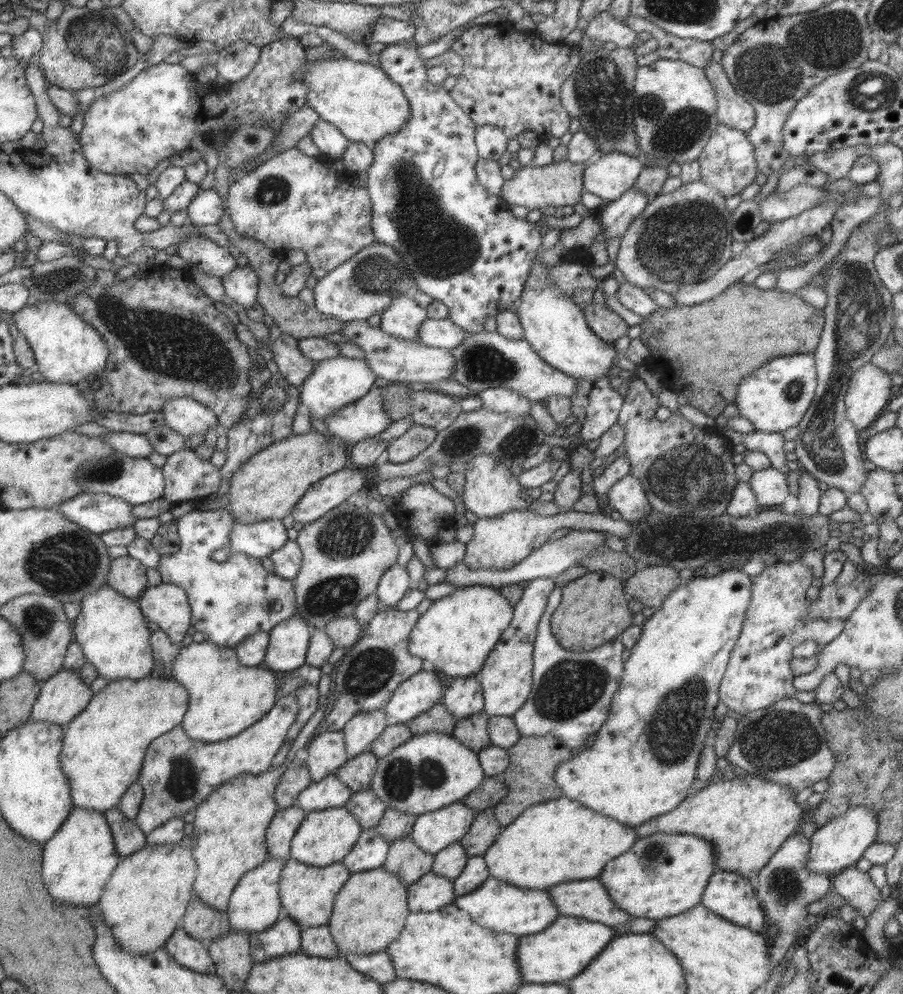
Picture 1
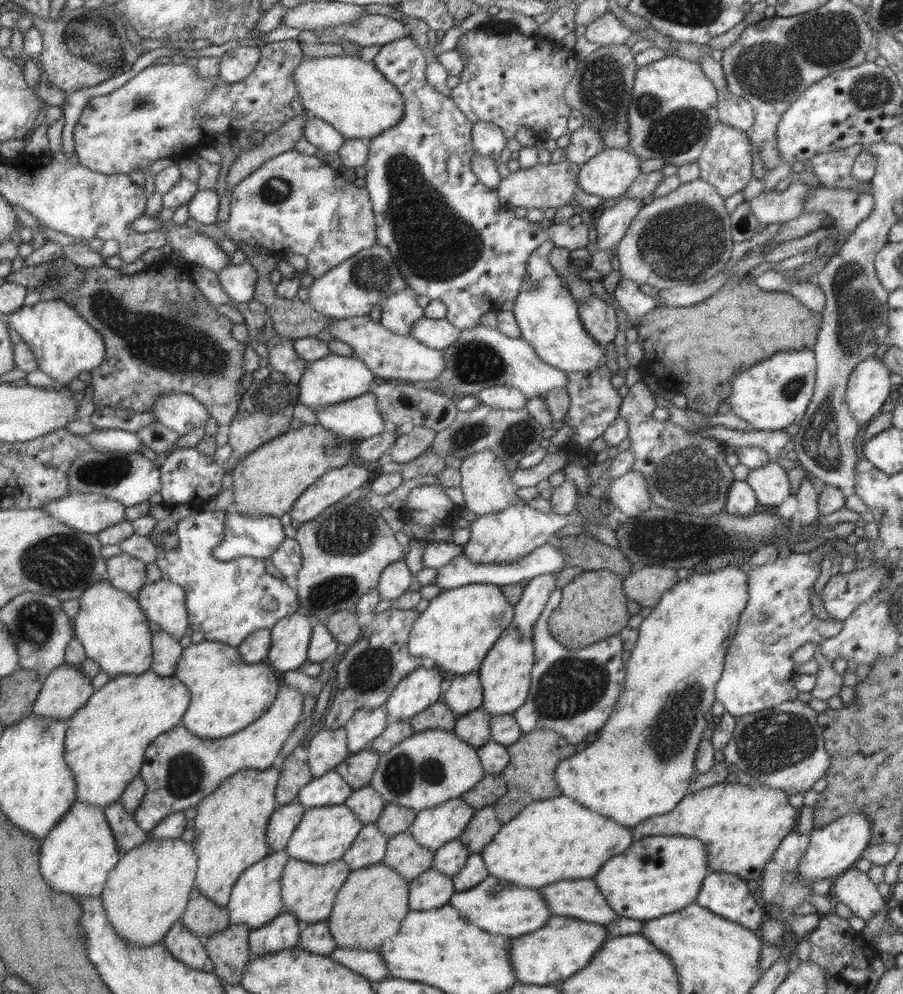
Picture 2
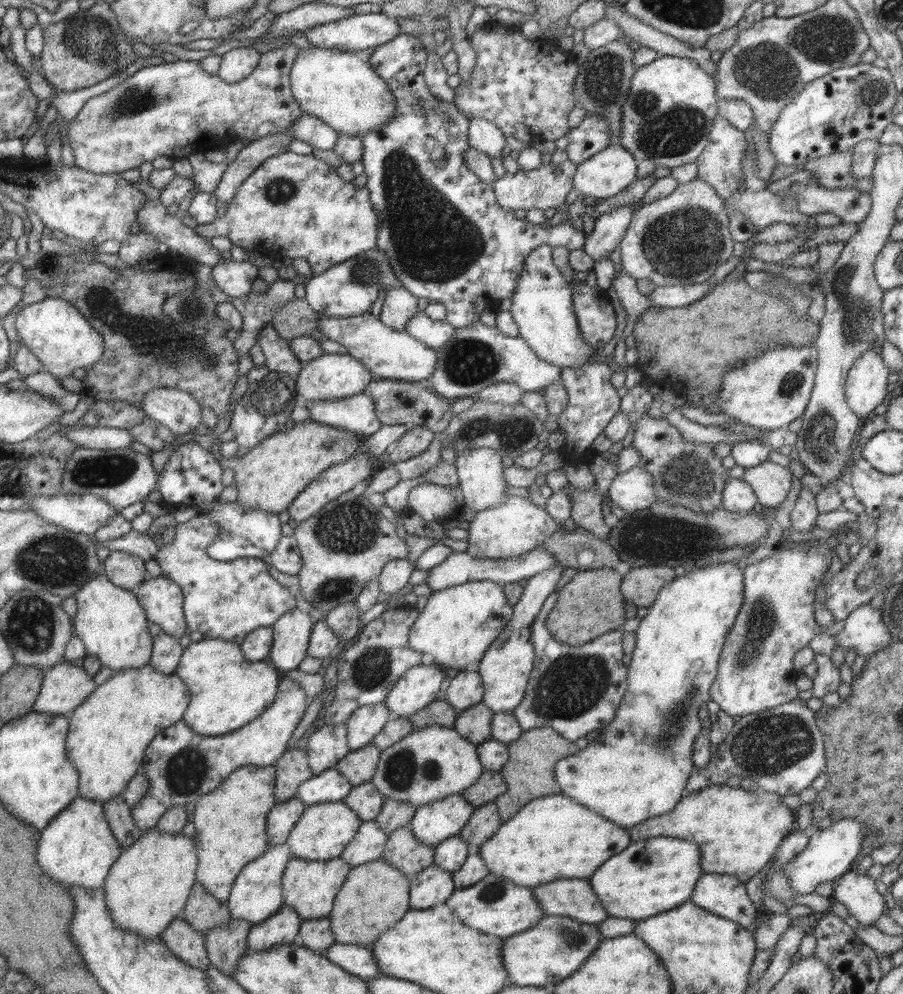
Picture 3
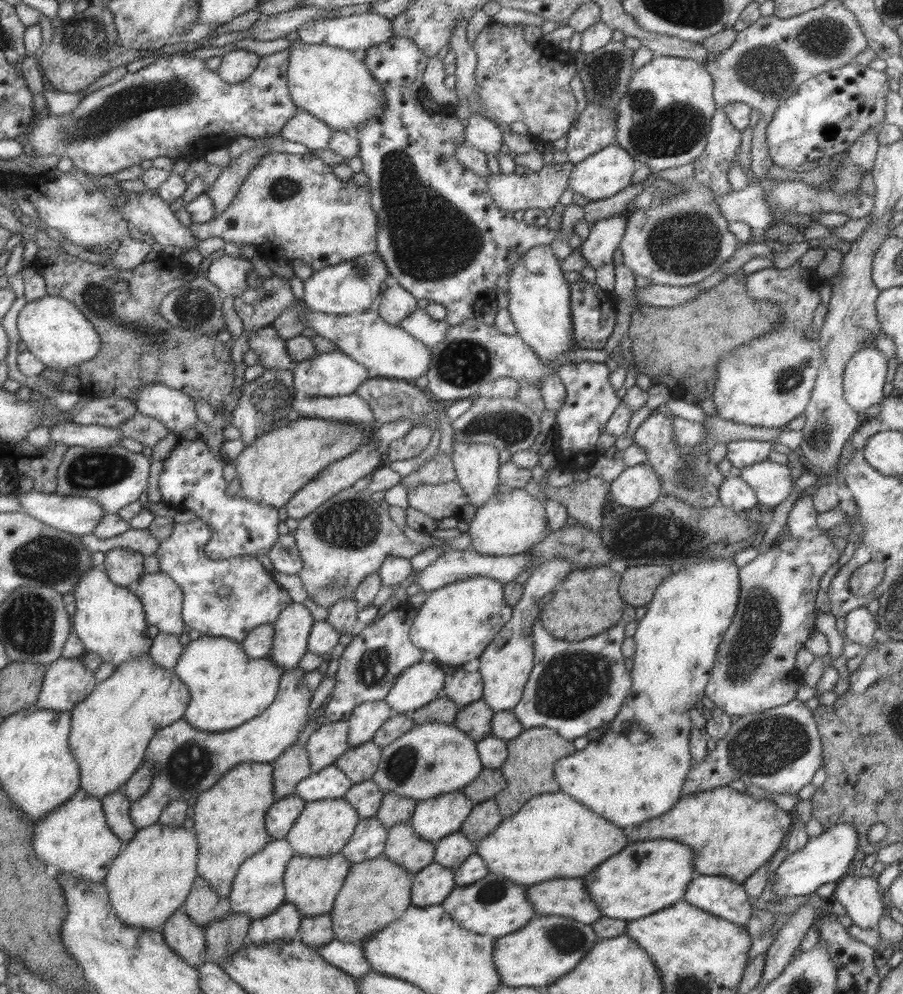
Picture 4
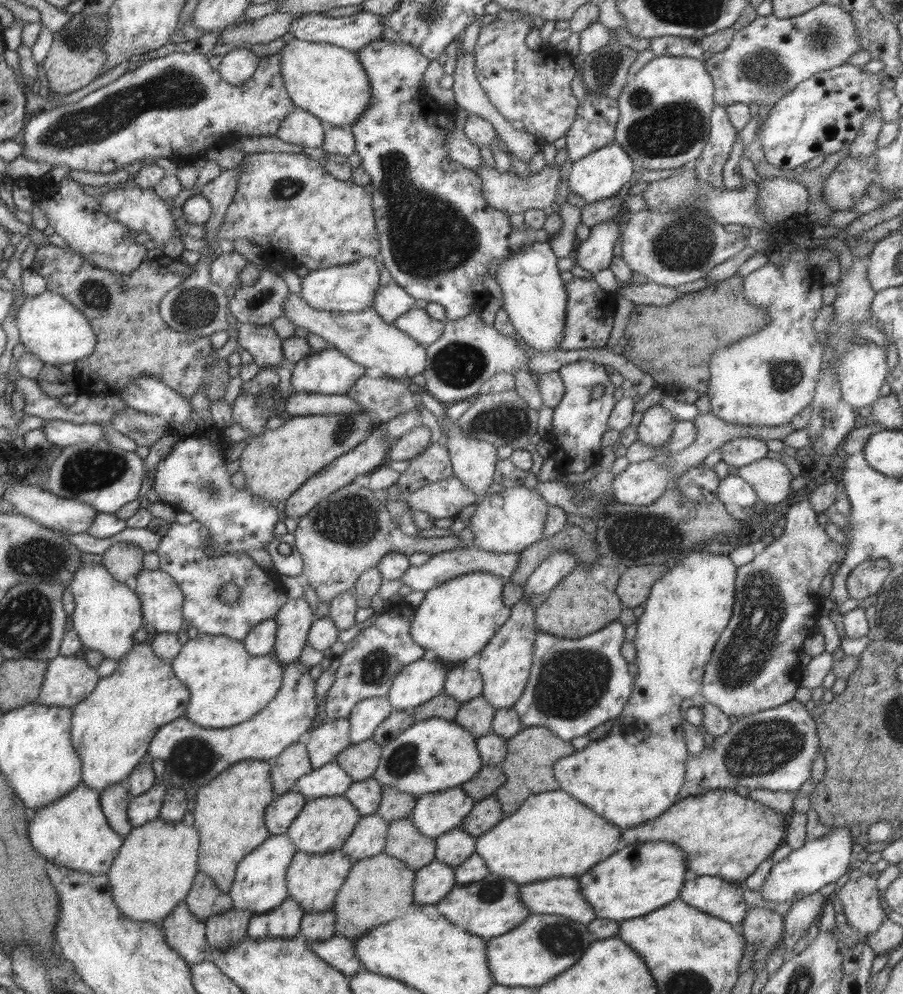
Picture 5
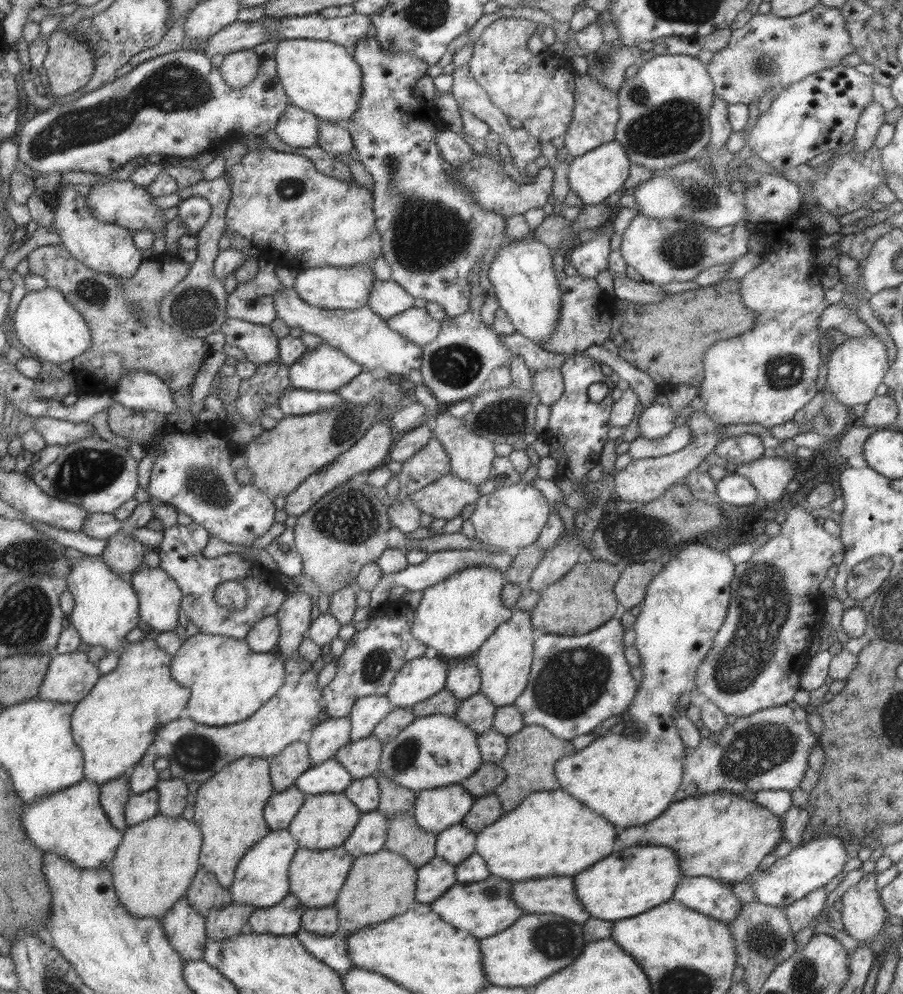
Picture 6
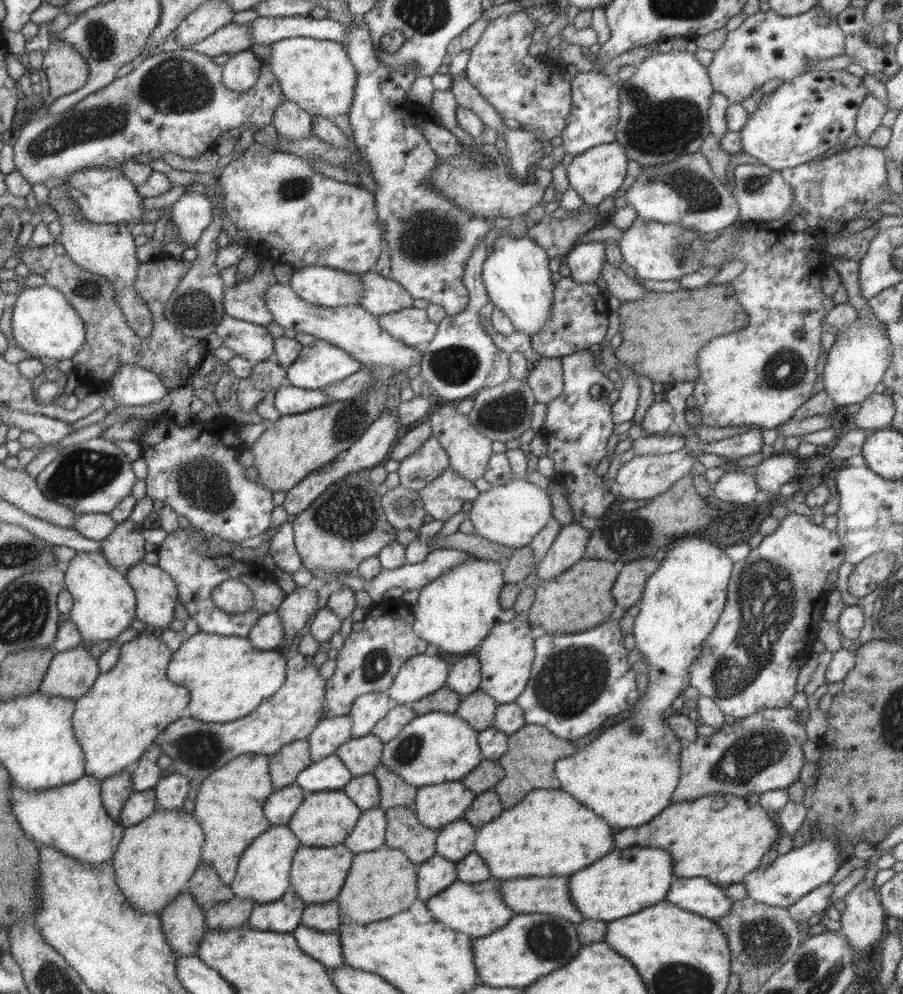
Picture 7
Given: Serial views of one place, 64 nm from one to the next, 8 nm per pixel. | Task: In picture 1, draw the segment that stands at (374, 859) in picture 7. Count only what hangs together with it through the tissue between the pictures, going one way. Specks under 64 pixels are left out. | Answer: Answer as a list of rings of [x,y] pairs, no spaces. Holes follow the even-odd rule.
[[[382,867],[350,873],[335,895],[332,907],[327,926],[340,954],[385,951],[387,944],[399,936],[410,912],[407,906],[407,885]]]

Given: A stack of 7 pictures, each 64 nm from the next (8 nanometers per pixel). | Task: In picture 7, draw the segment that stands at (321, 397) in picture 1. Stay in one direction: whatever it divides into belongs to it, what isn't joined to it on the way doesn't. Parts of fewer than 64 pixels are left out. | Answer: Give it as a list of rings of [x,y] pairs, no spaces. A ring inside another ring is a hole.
[[[317,339],[309,346],[302,346],[297,359],[285,371],[286,383],[315,390],[329,382],[339,382],[362,367],[348,355],[345,350]]]

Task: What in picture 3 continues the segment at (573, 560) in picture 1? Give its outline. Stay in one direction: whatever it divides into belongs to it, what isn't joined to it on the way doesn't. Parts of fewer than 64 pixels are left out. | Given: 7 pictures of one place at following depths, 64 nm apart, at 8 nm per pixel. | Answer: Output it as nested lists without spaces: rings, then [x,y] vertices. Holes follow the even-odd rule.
[[[535,547],[520,556],[507,559],[473,559],[466,551],[449,554],[443,563],[437,564],[429,570],[425,583],[432,592],[441,591],[453,586],[465,584],[465,582],[490,581],[501,586],[517,583],[522,578],[531,578],[535,574],[548,570],[556,564],[556,559],[543,547]]]

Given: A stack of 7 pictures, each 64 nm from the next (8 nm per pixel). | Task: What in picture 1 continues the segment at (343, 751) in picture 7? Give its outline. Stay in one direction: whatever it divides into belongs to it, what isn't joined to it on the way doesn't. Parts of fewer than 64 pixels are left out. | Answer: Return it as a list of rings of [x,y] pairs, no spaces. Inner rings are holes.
[[[370,751],[348,758],[334,775],[353,792],[370,788],[371,777],[375,774],[378,758]]]

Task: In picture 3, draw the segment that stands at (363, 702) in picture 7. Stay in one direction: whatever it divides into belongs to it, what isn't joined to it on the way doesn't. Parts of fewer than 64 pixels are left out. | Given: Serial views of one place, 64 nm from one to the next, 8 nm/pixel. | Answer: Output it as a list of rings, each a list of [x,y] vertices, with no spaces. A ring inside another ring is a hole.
[[[382,703],[355,708],[344,722],[347,730],[346,741],[350,750],[359,750],[367,746],[391,717],[387,706]]]

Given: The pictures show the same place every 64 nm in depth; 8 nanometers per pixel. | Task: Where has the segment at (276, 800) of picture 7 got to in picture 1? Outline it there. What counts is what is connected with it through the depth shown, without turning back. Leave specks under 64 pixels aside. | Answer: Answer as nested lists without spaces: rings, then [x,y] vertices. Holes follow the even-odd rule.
[[[296,804],[289,808],[278,808],[277,812],[273,814],[264,837],[270,858],[283,861],[290,858],[289,842],[293,839],[305,814],[306,812]]]

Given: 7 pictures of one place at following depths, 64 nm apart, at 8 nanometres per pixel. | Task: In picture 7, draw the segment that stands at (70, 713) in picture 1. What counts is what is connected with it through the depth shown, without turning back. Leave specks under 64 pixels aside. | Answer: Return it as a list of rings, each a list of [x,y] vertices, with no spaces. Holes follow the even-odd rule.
[[[77,645],[54,653],[38,690],[45,697],[77,700],[89,691],[99,673],[97,659]]]

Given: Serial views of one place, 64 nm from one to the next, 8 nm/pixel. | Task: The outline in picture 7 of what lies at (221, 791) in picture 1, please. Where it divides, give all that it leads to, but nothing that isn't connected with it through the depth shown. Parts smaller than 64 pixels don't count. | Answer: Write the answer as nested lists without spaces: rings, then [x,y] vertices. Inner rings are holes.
[[[240,754],[210,772],[197,787],[192,816],[204,833],[200,858],[217,872],[225,886],[229,886],[235,876],[241,852],[270,828],[267,818],[263,816],[263,803],[276,789],[268,773],[268,756]]]

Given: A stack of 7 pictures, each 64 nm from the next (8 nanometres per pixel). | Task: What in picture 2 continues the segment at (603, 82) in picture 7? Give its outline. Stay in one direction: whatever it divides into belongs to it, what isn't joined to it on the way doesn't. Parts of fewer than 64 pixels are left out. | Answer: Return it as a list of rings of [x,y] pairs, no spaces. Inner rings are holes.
[[[583,122],[580,128],[570,133],[569,144],[564,148],[565,158],[568,162],[581,166],[603,149],[602,139],[598,131],[588,123]]]

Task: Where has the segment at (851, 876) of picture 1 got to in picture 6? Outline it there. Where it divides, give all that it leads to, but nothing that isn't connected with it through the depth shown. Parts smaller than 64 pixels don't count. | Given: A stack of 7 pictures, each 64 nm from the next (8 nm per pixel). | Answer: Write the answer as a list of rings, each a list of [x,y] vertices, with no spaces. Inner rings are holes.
[[[876,872],[863,874],[857,883],[843,892],[840,899],[840,922],[844,932],[858,940],[859,945],[869,944],[887,922],[886,910],[878,895]]]

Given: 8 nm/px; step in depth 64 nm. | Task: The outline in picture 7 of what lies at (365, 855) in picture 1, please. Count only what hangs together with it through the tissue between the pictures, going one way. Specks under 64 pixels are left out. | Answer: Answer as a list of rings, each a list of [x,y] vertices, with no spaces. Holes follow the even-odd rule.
[[[378,806],[361,811],[353,831],[343,840],[343,844],[353,854],[369,852],[384,844],[386,818]]]

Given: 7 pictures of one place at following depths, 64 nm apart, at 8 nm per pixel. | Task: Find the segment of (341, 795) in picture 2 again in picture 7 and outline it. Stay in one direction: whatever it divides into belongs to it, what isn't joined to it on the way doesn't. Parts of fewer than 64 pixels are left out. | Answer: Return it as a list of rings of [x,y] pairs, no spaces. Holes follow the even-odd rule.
[[[333,753],[317,762],[311,762],[295,777],[294,784],[305,792],[321,790],[342,790],[351,780],[352,774],[339,757]]]

